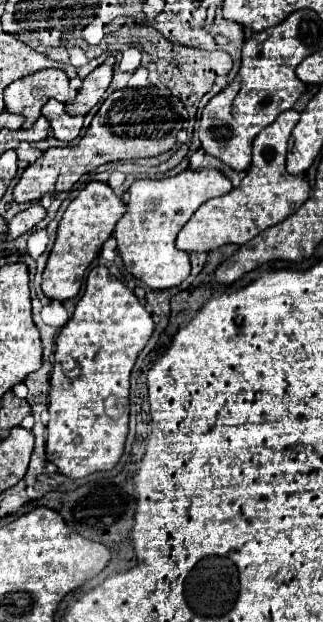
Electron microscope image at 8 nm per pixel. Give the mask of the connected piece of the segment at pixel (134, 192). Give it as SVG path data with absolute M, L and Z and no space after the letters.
M215 168L185 170L161 180L135 180L129 188L127 212L115 226L117 246L127 272L145 282L151 290L179 286L189 276L191 264L189 254L175 248L175 236L203 202L227 194L231 188L229 178Z

